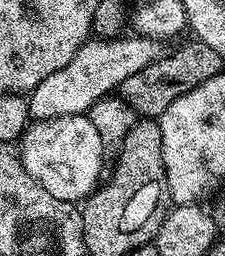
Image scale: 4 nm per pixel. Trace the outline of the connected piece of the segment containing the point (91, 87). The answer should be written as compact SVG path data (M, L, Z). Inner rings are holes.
M119 37L114 39L91 38L52 77L44 77L40 85L32 88L28 95L31 120L51 119L65 115L84 115L98 99L105 99L132 74L153 62L160 55L159 44L153 39L141 37Z

